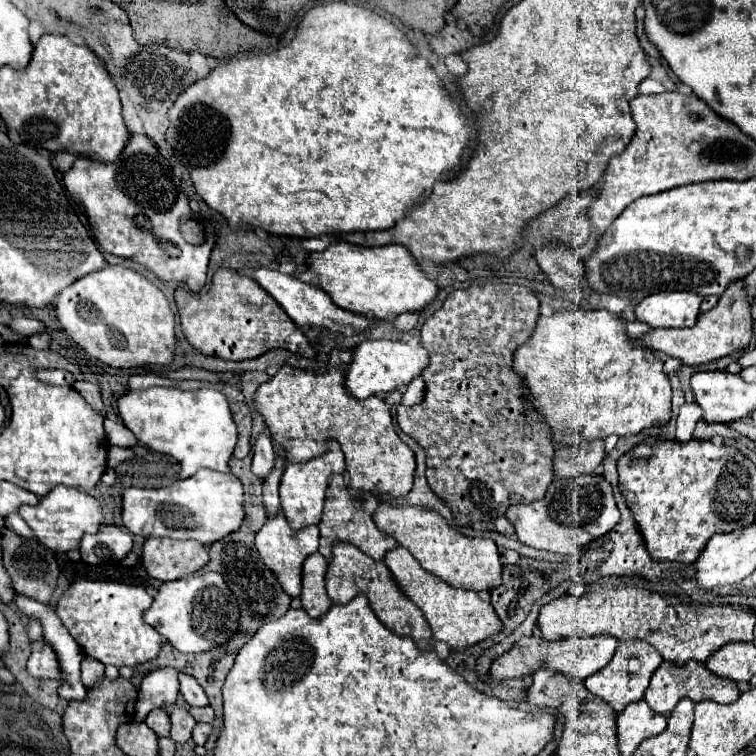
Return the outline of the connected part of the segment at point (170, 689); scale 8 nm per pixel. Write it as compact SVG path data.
M163 667L151 671L143 677L139 689L139 697L135 703L135 721L145 721L147 713L159 707L169 707L177 701L179 695L179 679L177 669Z

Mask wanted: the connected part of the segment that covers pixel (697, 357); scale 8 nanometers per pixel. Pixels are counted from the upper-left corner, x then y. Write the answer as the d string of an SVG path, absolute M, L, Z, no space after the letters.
M741 281L731 283L725 293L719 297L719 303L707 311L699 313L697 323L691 329L649 329L643 337L637 339L639 345L659 351L663 355L679 359L683 365L701 365L735 351L743 351L753 337L753 319L751 319L751 301L747 289L743 289Z

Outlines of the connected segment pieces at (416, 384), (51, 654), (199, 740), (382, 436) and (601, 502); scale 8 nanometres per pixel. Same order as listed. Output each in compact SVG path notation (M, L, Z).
M417 377L417 379L413 379L413 381L407 385L401 403L403 403L403 405L417 405L417 403L421 403L423 393L425 393L425 383L423 383L421 377Z
M39 639L33 643L33 651L31 651L31 657L27 663L27 671L29 671L29 675L39 677L39 679L61 677L61 665L57 661L57 655L45 639Z
M197 723L195 729L193 729L193 741L197 745L203 745L207 741L209 733L211 733L211 725L209 723Z
M283 365L271 381L263 383L255 391L255 409L263 417L273 443L283 449L285 461L289 463L305 463L309 459L315 459L317 455L323 455L325 443L335 439L345 453L347 473L351 481L349 493L353 495L353 499L363 501L365 495L389 495L393 499L399 499L411 491L415 475L415 455L395 433L387 403L379 397L369 397L365 401L349 397L343 387L343 371L331 369L329 373L320 374Z
M581 475L577 479L555 479L541 501L513 505L507 509L505 517L513 523L517 539L523 545L559 555L575 555L577 549L611 531L619 521L619 509L605 477Z

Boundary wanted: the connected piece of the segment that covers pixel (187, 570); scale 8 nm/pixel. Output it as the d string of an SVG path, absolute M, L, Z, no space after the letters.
M155 537L143 543L141 561L149 577L175 581L199 571L209 561L209 551L201 543Z

